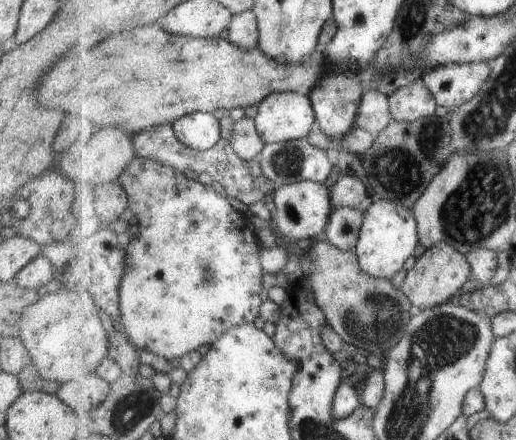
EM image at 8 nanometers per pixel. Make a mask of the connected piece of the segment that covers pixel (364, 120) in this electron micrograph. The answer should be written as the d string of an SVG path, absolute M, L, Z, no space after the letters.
M366 90L363 96L356 127L370 131L376 138L395 120L391 111L390 97L381 91Z

